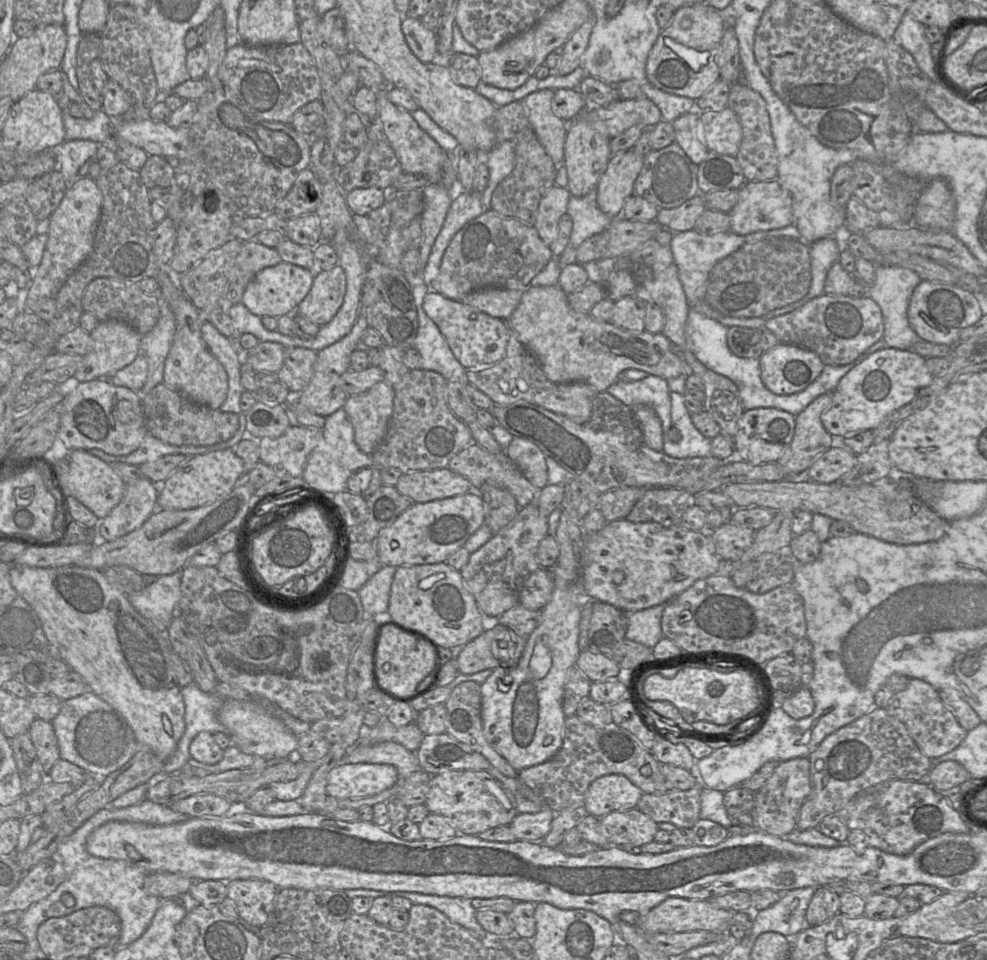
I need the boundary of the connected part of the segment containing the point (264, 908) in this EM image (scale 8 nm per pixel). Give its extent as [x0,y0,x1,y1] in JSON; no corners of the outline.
[226,879,279,928]

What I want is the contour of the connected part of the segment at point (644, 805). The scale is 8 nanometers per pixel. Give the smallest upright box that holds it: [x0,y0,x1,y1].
[637,785,702,829]

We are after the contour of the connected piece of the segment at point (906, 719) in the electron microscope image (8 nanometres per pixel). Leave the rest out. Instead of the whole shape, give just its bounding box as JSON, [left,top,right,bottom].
[886,679,967,759]

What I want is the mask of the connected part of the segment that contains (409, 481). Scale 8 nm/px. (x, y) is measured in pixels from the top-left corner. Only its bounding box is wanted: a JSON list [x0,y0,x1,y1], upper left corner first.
[395,467,474,503]

